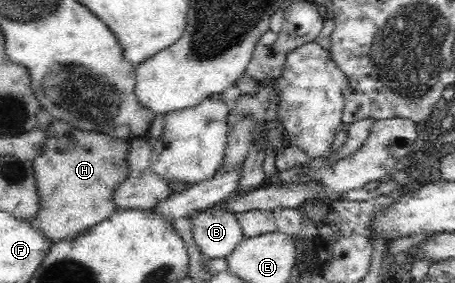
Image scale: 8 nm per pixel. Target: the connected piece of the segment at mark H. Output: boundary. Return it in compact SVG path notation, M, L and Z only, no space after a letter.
M54 119L45 128L46 142L42 152L32 161L35 185L39 193L40 212L30 220L50 237L53 244L61 239L70 239L108 219L116 212L115 188L130 174L127 163L128 144L114 140L108 134L78 130L67 122Z

